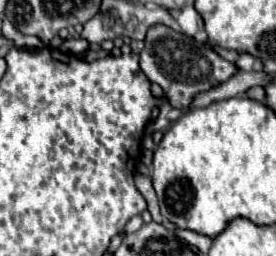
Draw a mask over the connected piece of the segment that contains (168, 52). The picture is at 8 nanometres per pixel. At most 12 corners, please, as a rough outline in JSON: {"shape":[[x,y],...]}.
{"shape":[[163,24],[147,30],[141,68],[169,104],[229,80],[235,64]]}

